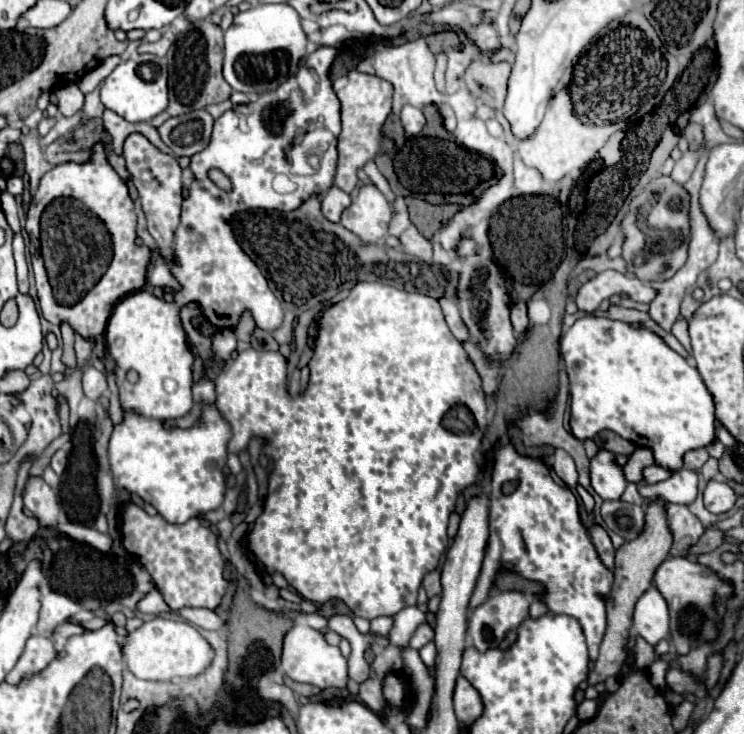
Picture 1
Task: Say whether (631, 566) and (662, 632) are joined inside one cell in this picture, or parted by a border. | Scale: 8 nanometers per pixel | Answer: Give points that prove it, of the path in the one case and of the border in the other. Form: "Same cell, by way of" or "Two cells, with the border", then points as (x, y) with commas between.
Two cells, with the border (630, 635), (636, 602), (653, 585)

